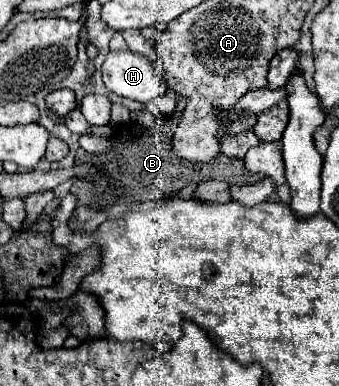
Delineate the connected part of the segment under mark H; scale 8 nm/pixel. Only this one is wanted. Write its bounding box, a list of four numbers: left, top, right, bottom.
[100,50,168,106]

